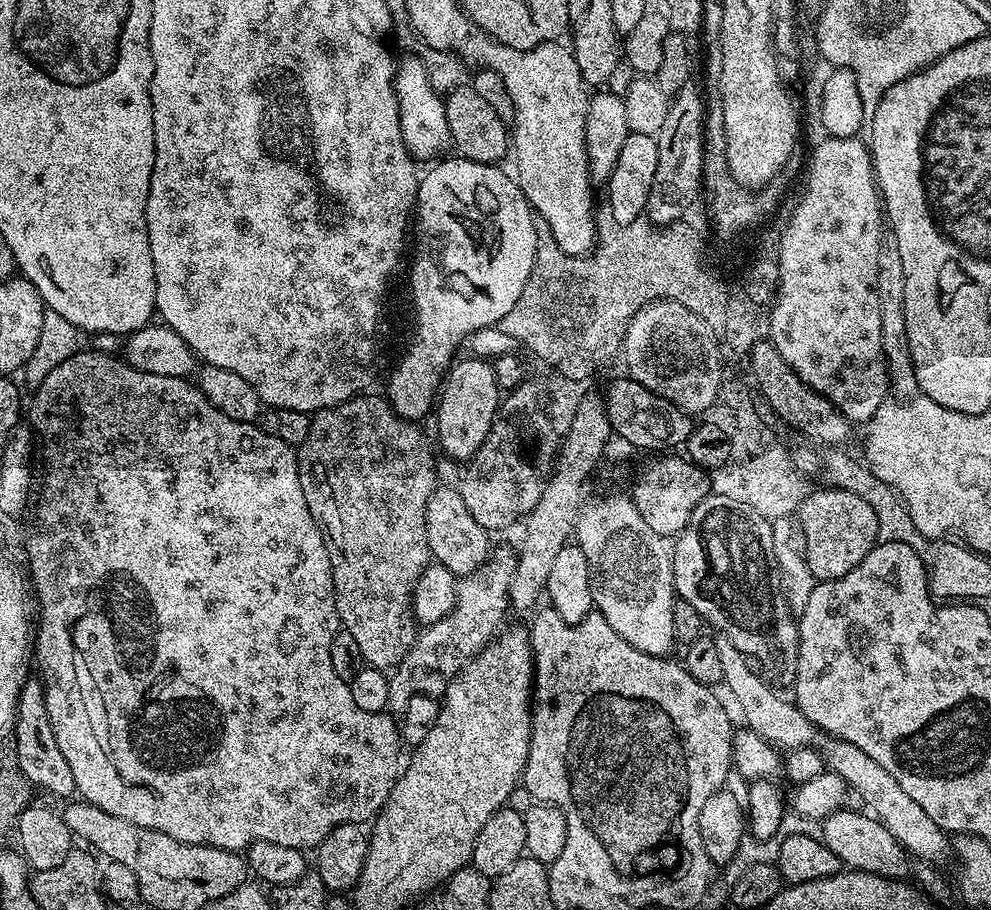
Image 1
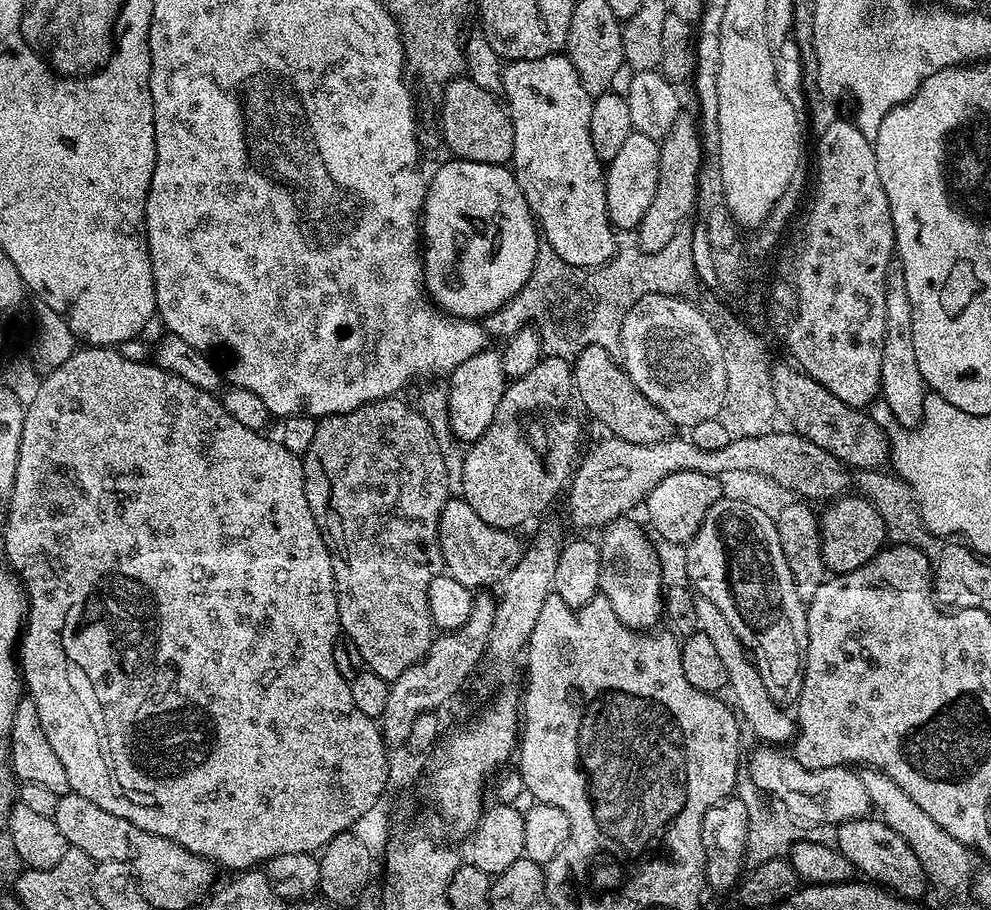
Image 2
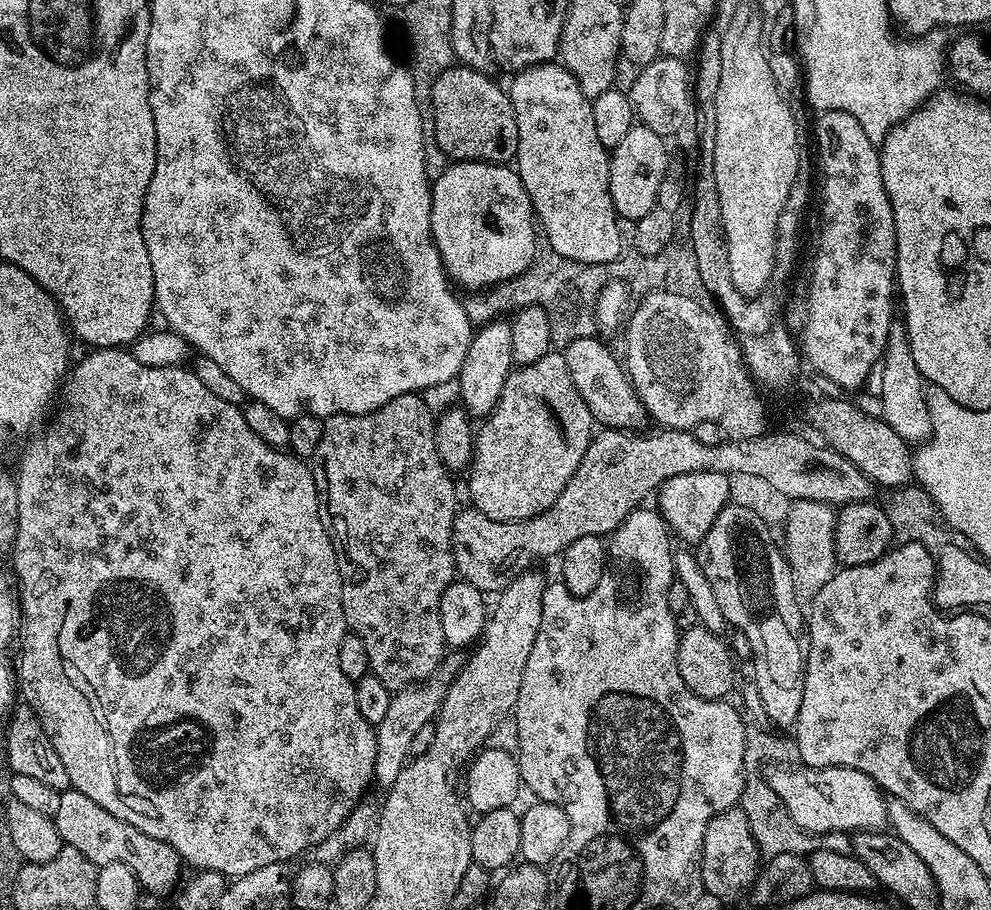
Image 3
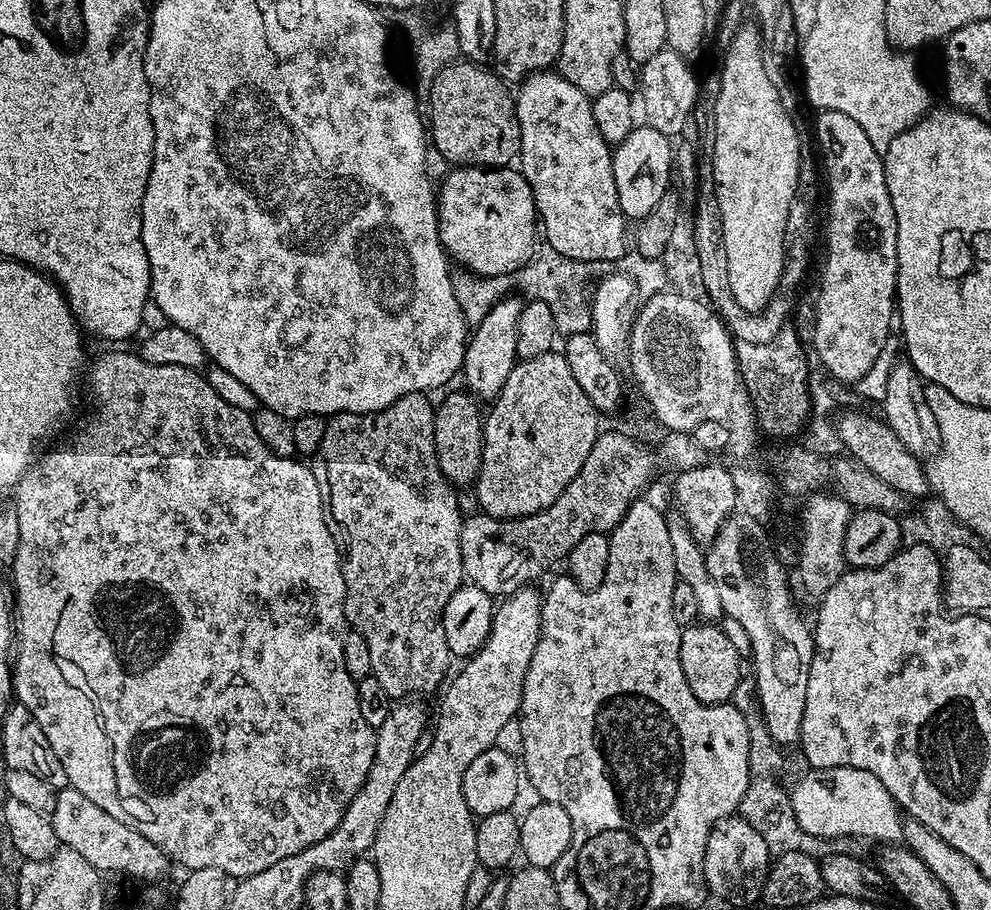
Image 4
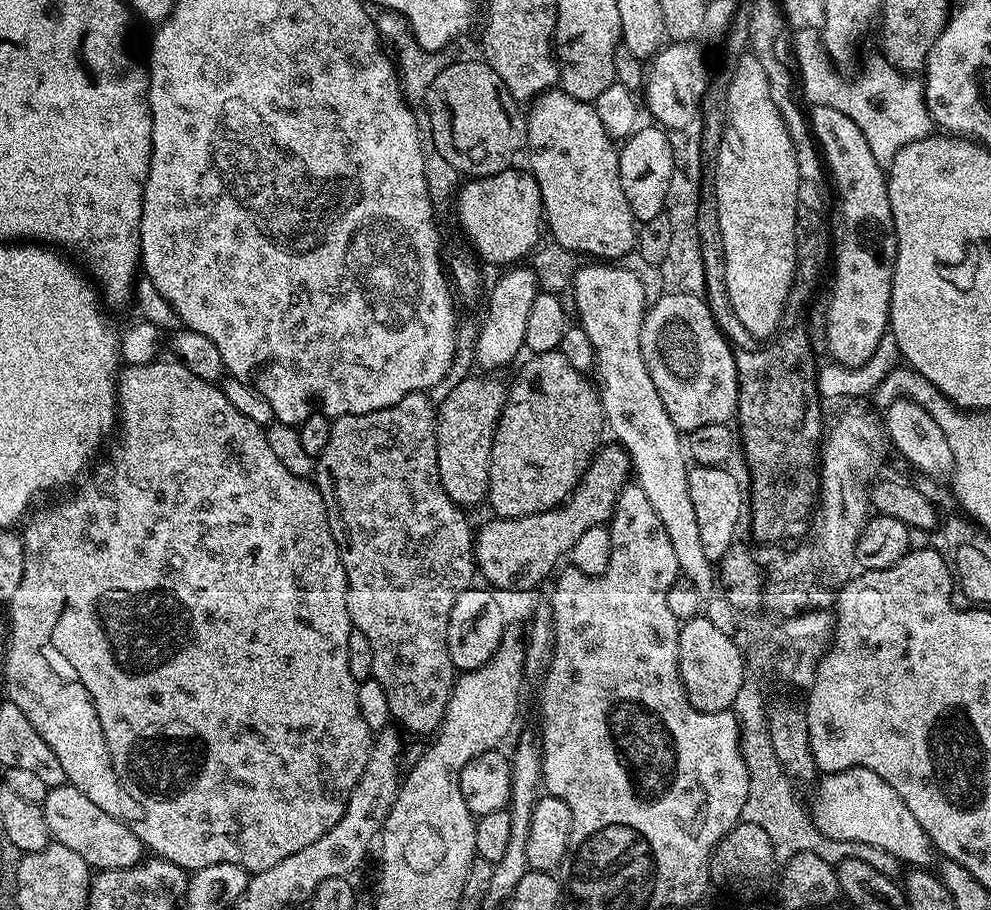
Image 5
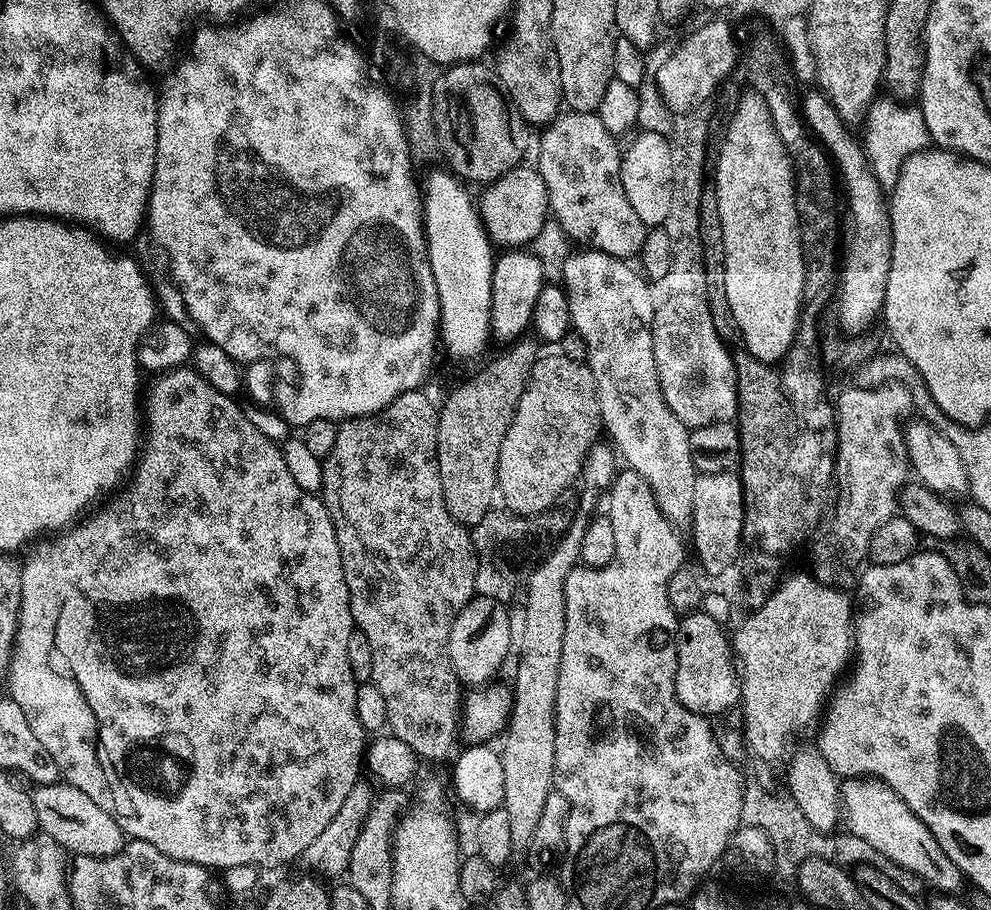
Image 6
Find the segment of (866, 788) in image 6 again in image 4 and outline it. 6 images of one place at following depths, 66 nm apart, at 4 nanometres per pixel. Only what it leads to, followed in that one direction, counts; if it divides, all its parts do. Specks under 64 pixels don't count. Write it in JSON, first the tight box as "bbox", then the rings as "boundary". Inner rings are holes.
{"bbox":[790,766,904,842],"boundary":[[[850,766],[841,768],[817,768],[805,771],[805,776],[790,788],[794,818],[798,818],[798,826],[806,830],[806,834],[814,834],[818,838],[833,840],[834,838],[859,838],[861,841],[880,840],[879,842],[900,842],[904,838],[904,820],[898,801],[870,774],[870,770],[854,770]]]}

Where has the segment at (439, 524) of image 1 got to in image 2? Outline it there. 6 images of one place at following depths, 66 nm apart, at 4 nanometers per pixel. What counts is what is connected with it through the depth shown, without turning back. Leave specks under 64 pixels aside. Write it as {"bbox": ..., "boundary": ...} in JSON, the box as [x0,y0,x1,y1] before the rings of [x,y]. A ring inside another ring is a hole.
{"bbox":[440,498,524,590],"boundary":[[[450,498],[440,515],[443,571],[462,586],[473,590],[503,581],[520,561],[524,549],[523,543],[520,544],[514,535],[516,534],[482,522],[463,498]]]}

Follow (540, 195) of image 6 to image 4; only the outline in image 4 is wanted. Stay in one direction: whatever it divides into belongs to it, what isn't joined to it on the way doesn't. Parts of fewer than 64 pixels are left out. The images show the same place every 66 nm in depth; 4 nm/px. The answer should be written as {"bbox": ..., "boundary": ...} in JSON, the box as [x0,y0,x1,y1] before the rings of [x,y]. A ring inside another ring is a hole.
{"bbox":[436,166,538,277],"boundary":[[[456,166],[438,186],[436,217],[445,252],[473,276],[511,277],[537,251],[538,217],[534,194],[526,178],[512,166]]]}

